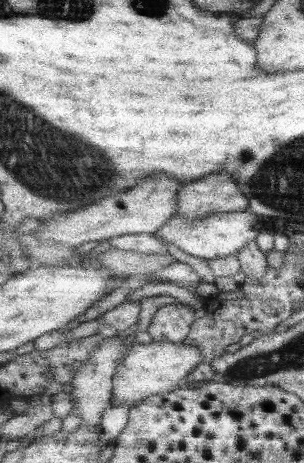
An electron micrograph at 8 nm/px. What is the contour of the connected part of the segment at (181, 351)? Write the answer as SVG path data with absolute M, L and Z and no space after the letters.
M170 341L148 344L136 342L125 356L115 376L114 405L137 407L151 396L174 392L188 384L188 378L205 362L205 352L200 347Z

